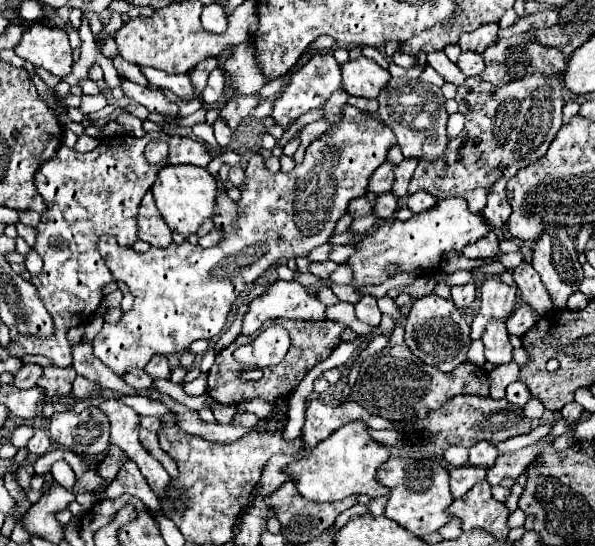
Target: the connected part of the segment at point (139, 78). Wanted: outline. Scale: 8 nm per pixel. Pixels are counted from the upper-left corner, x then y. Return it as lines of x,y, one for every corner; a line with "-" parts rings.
115,56
115,58
113,58
113,64
115,64
117,72
119,72
123,78
129,78
129,80
133,80
133,82
141,84
141,86
145,86
145,84
147,84
147,78
141,74
139,66
135,66
135,64
131,64
131,62
123,60
121,56

